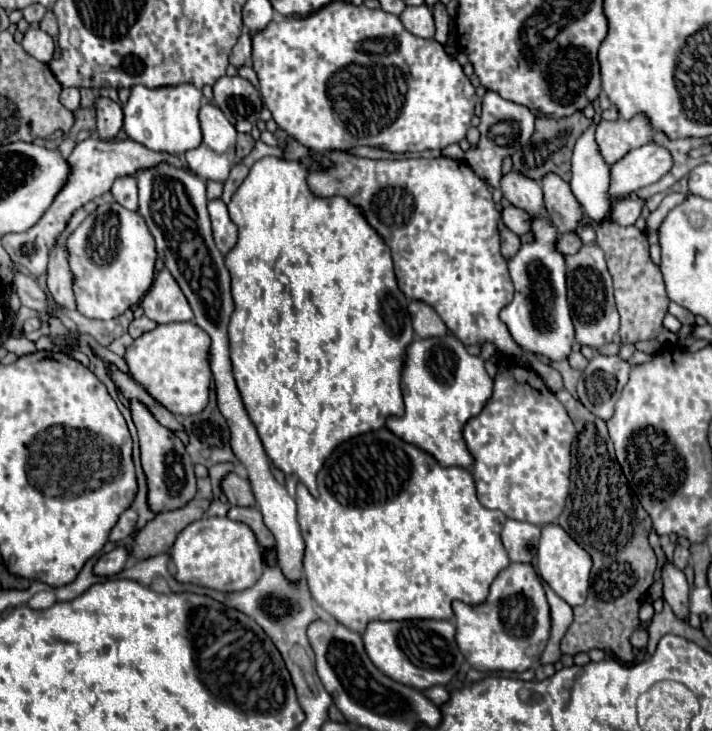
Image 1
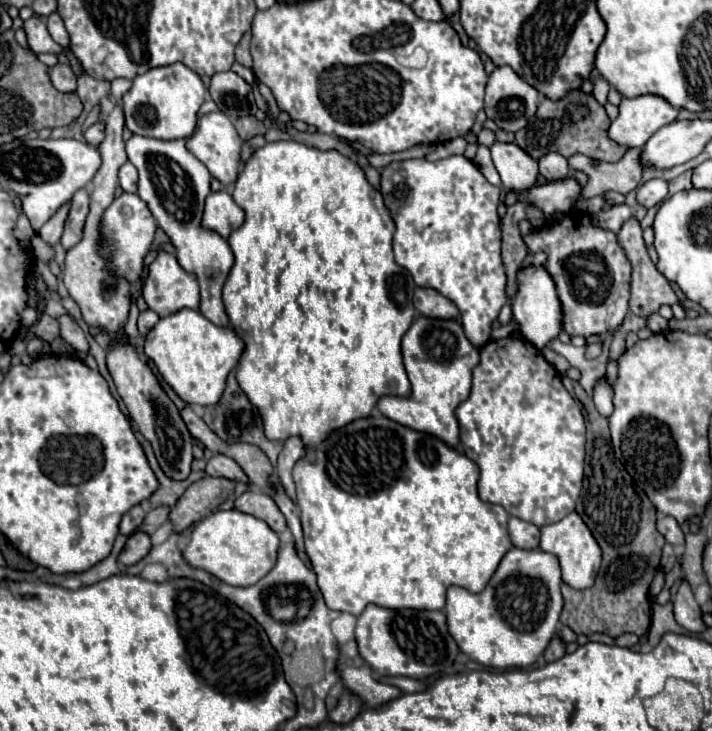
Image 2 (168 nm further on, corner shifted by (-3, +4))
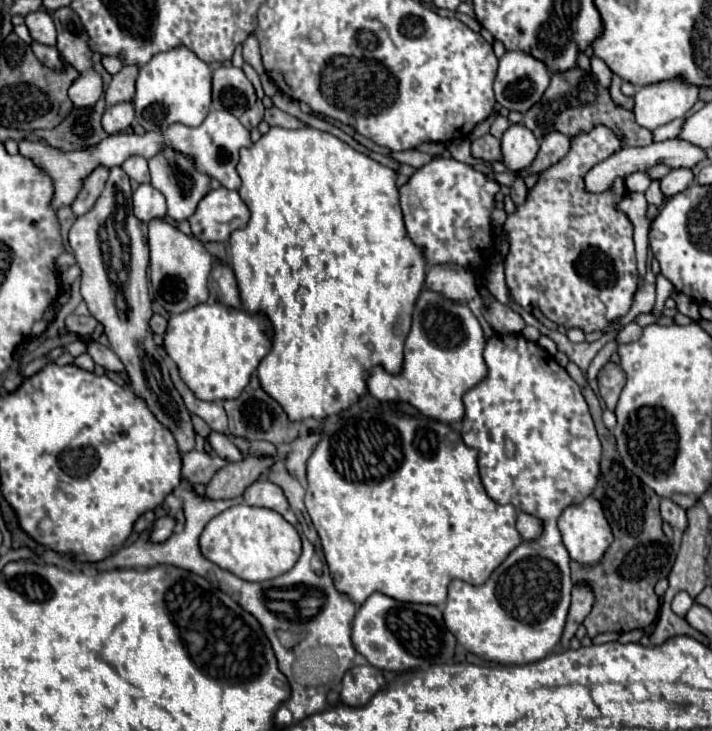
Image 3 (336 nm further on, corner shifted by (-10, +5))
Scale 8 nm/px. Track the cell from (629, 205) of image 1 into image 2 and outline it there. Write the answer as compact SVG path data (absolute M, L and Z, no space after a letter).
M654 178L636 190L636 202L648 210L648 208L656 206L658 202L662 202L666 198L666 194L668 194L668 184L664 180Z

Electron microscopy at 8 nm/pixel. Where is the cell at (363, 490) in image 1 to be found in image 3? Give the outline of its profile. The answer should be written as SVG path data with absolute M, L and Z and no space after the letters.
M363 411L353 417L335 417L325 425L325 433L307 461L307 481L309 481L309 487L305 493L305 507L319 533L331 577L335 581L337 591L347 593L355 605L363 605L363 601L367 601L367 597L375 591L387 593L397 601L443 605L443 601L447 599L447 585L453 579L463 579L471 585L481 585L505 561L505 557L523 541L519 531L515 529L517 509L513 505L495 503L483 489L483 483L477 471L477 451L463 443L461 431L457 431L449 423L441 423L435 419L407 417L407 415L395 415L395 413L371 413L371 411Z

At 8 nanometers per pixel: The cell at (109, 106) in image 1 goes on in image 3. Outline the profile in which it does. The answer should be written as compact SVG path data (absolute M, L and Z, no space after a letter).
M113 167L97 203L73 223L69 231L69 245L73 247L75 259L83 269L81 295L91 315L103 323L111 349L127 367L131 389L147 403L159 423L173 433L179 451L187 453L195 449L195 431L189 411L171 379L167 379L169 371L163 367L163 357L153 343L153 331L149 327L153 309L147 287L147 223L135 217L131 195L133 191L127 173L121 167Z

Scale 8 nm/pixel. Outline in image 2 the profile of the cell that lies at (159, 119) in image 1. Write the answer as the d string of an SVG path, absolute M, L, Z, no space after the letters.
M172 64L162 68L152 68L142 76L136 76L132 88L122 98L122 108L126 116L126 128L134 134L158 140L180 140L190 138L198 124L198 110L204 104L206 88L196 72L184 64Z

